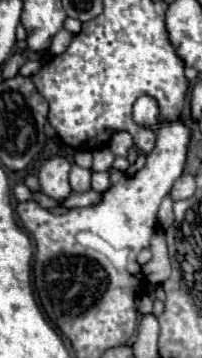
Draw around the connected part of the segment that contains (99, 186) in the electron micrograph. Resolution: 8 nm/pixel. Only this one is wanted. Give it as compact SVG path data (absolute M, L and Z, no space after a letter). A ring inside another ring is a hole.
M105 171L105 173L93 173L91 183L93 183L93 191L105 193L105 191L109 189L109 185L111 185L111 181L109 181L109 171Z

